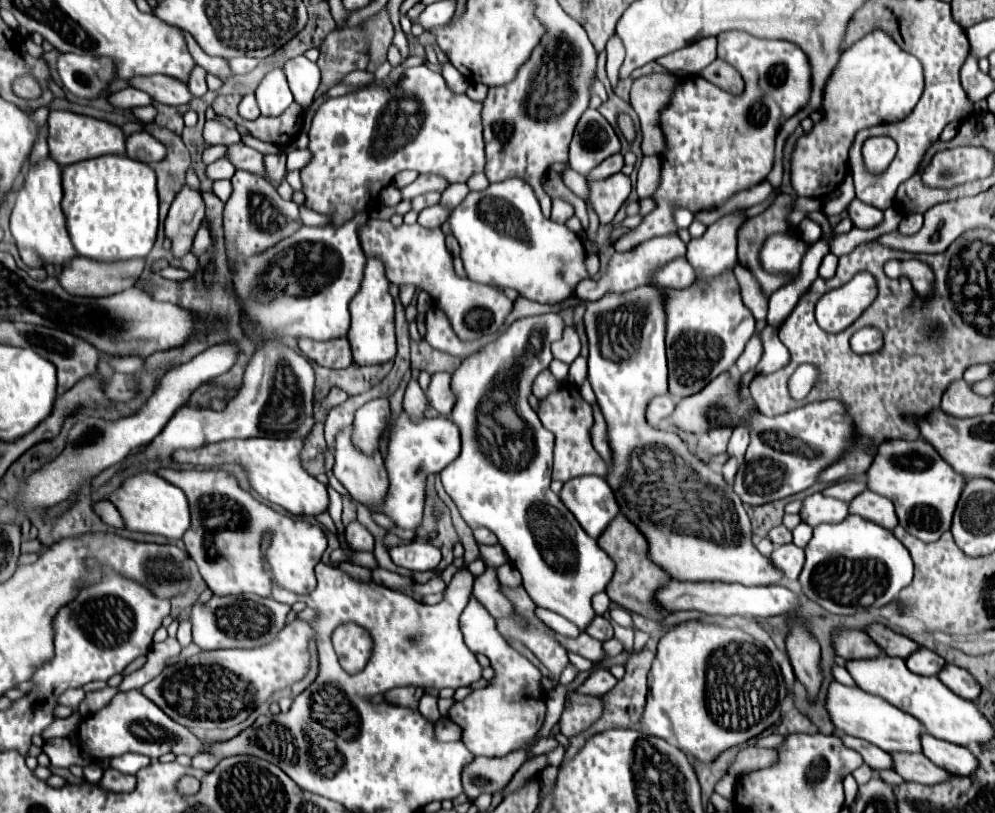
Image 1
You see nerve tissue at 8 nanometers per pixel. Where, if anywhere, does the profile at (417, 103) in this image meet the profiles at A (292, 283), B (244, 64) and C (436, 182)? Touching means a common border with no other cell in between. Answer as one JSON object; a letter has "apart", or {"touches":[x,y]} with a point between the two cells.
{"A":{"touches":[348,220]},"B":"apart","C":{"touches":[438,175]}}

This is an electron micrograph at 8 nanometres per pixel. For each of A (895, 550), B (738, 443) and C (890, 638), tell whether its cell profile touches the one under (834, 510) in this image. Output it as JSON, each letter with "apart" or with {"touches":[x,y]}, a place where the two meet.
{"A":{"touches":[831,523]},"B":"apart","C":"apart"}

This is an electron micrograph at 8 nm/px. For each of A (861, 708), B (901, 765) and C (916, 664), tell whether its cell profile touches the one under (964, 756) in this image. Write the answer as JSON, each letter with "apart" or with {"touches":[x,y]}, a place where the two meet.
{"A":{"touches":[920,741]},"B":{"touches":[933,763]},"C":"apart"}

